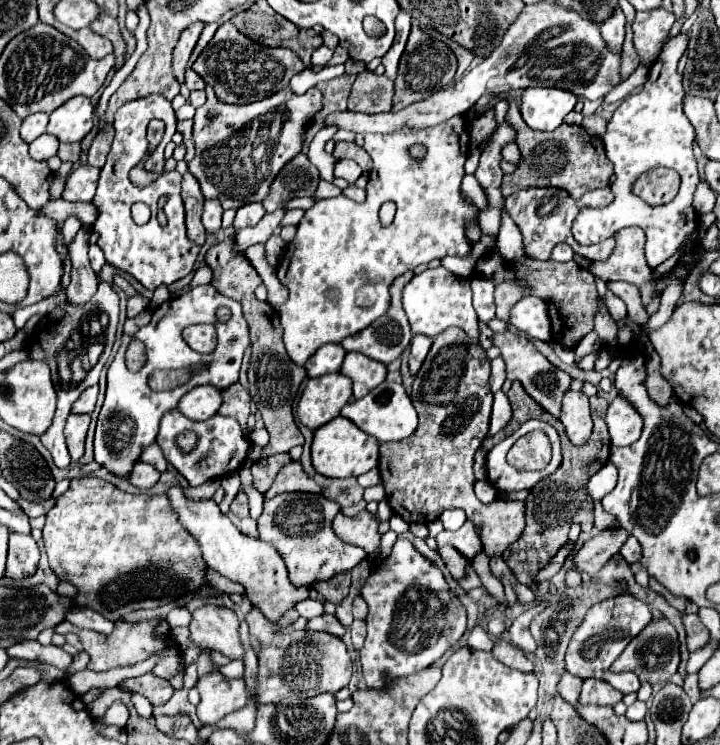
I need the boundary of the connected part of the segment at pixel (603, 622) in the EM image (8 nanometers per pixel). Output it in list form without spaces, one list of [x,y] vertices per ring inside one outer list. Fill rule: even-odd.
[[[619,594],[615,598],[607,598],[599,604],[595,604],[583,624],[577,628],[575,636],[571,638],[565,662],[567,662],[567,670],[581,678],[599,678],[609,682],[611,686],[615,686],[619,692],[629,694],[629,692],[637,692],[639,690],[639,680],[635,680],[635,676],[631,676],[631,672],[623,672],[623,674],[613,674],[609,668],[611,664],[619,658],[619,654],[625,650],[625,646],[651,622],[651,610],[647,604],[643,604],[641,600],[635,600],[631,594]]]

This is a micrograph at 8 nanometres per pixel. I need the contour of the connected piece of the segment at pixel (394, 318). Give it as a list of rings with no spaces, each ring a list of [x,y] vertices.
[[[405,272],[403,276],[397,276],[391,284],[391,302],[389,302],[389,310],[375,322],[371,322],[371,328],[365,328],[361,332],[357,332],[355,336],[349,336],[341,342],[341,346],[347,350],[347,352],[361,352],[377,362],[383,362],[383,364],[389,364],[393,362],[395,358],[399,358],[403,354],[403,350],[409,346],[413,334],[411,334],[411,328],[409,328],[409,322],[407,322],[407,316],[403,312],[403,306],[401,306],[401,292],[403,292],[403,286],[413,278],[413,272]]]

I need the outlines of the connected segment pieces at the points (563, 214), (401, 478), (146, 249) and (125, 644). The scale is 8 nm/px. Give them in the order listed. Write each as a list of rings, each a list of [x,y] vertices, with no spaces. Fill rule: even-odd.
[[[609,186],[589,190],[581,196],[581,200],[573,200],[567,192],[563,192],[559,188],[527,188],[527,190],[519,190],[519,192],[511,194],[509,198],[505,198],[505,210],[523,234],[523,250],[525,250],[527,258],[541,260],[541,262],[551,260],[551,252],[557,246],[557,242],[567,242],[575,254],[579,254],[591,262],[597,262],[597,260],[607,260],[611,256],[611,252],[615,248],[615,240],[603,240],[601,244],[581,246],[571,236],[571,222],[579,214],[579,208],[607,206],[607,204],[611,204],[611,200],[613,200],[613,192]]]
[[[461,328],[441,332],[413,380],[411,402],[419,414],[417,432],[407,440],[381,444],[379,472],[393,514],[409,524],[429,524],[443,510],[461,508],[473,524],[483,524],[485,554],[501,556],[521,536],[525,516],[523,502],[487,506],[473,492],[473,454],[487,436],[493,404],[489,372],[491,360],[477,340],[469,338]]]
[[[149,94],[147,98],[139,98],[139,100],[131,100],[127,104],[123,104],[117,112],[115,112],[115,140],[113,140],[113,146],[111,146],[111,152],[107,156],[107,164],[103,166],[101,170],[101,178],[99,178],[99,186],[97,186],[97,194],[93,198],[93,204],[99,208],[99,218],[97,222],[93,224],[93,230],[99,234],[99,248],[103,250],[105,258],[109,264],[113,264],[115,268],[119,270],[125,270],[129,272],[131,276],[135,276],[147,290],[155,290],[157,286],[165,284],[173,284],[175,280],[179,278],[185,278],[193,266],[195,266],[195,260],[199,256],[199,250],[201,246],[195,246],[195,242],[191,242],[187,238],[187,230],[185,230],[185,212],[183,212],[183,200],[181,200],[181,174],[179,172],[167,172],[167,174],[161,174],[163,172],[163,150],[165,146],[171,142],[171,136],[175,134],[175,126],[177,126],[177,120],[175,120],[175,110],[171,108],[171,102],[159,94]],[[151,120],[163,120],[165,122],[165,136],[161,140],[161,144],[155,148],[155,152],[149,152],[149,142],[145,138],[147,134],[147,124]],[[137,164],[143,164],[147,172],[157,172],[159,176],[147,184],[147,186],[135,186],[129,178],[129,172],[137,166]],[[159,198],[167,198],[165,206],[159,208]],[[135,202],[145,202],[149,208],[151,208],[151,220],[149,224],[145,226],[137,226],[133,220],[131,220],[131,206]]]
[[[159,620],[139,622],[139,624],[119,622],[119,624],[115,624],[111,636],[103,636],[103,634],[97,634],[97,632],[91,632],[91,630],[81,630],[81,628],[74,626],[70,622],[63,621],[56,626],[55,632],[61,635],[72,632],[81,638],[83,650],[91,658],[89,664],[87,664],[87,668],[93,670],[93,672],[105,672],[105,670],[111,670],[115,666],[133,666],[139,660],[147,660],[149,656],[159,654],[161,656],[161,662],[155,666],[155,670],[152,670],[152,673],[160,678],[169,680],[175,674],[183,674],[183,666],[179,666],[179,650],[177,650],[177,644],[171,638],[163,638],[163,640],[155,640],[153,638],[153,628],[157,624],[159,624]]]

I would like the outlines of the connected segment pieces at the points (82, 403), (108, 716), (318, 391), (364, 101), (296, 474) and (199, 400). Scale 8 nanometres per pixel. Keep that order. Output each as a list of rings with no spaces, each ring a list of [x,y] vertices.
[[[89,386],[71,406],[71,412],[73,414],[91,414],[93,408],[95,408],[95,400],[97,400],[97,392],[99,388],[97,386]]]
[[[121,702],[116,703],[116,709],[109,710],[105,712],[101,718],[97,718],[101,724],[105,726],[118,726],[121,728],[125,727],[127,724],[127,718],[129,718],[129,710],[127,712],[127,707],[125,710],[125,705]]]
[[[341,372],[311,378],[307,380],[305,390],[299,398],[297,418],[309,430],[317,430],[319,426],[337,418],[351,396],[351,380],[347,380]]]
[[[379,76],[379,90],[351,90],[349,110],[351,112],[389,112],[393,98],[393,80]]]
[[[291,462],[287,464],[287,468],[283,468],[283,472],[277,474],[275,482],[271,484],[269,492],[265,494],[265,498],[273,498],[281,492],[315,492],[321,494],[321,488],[303,472],[299,462]]]
[[[197,386],[181,398],[177,410],[191,420],[209,420],[217,414],[221,402],[221,390],[213,386]]]

